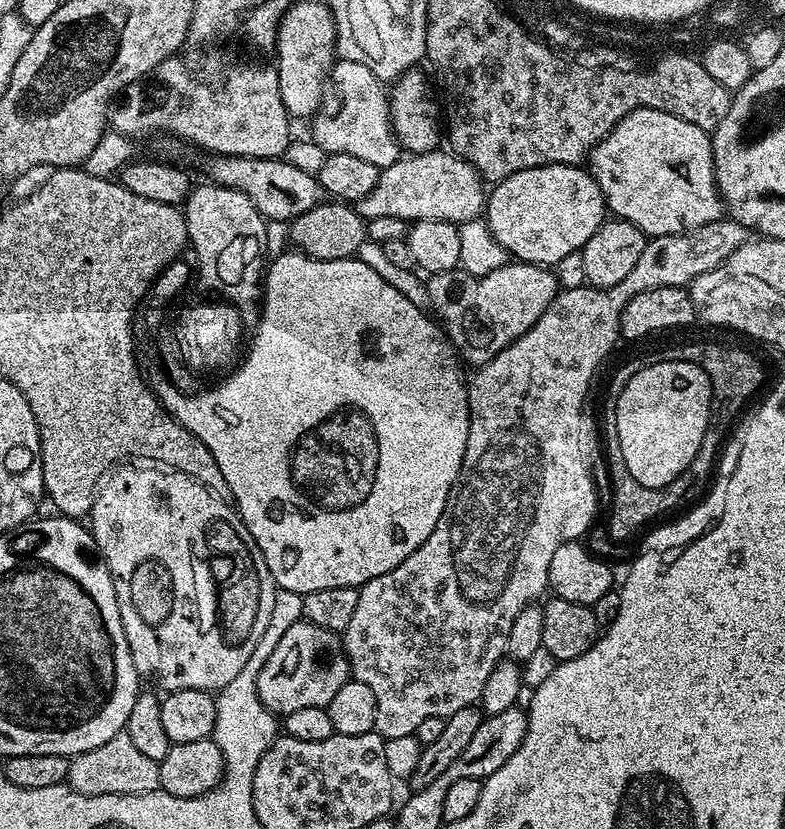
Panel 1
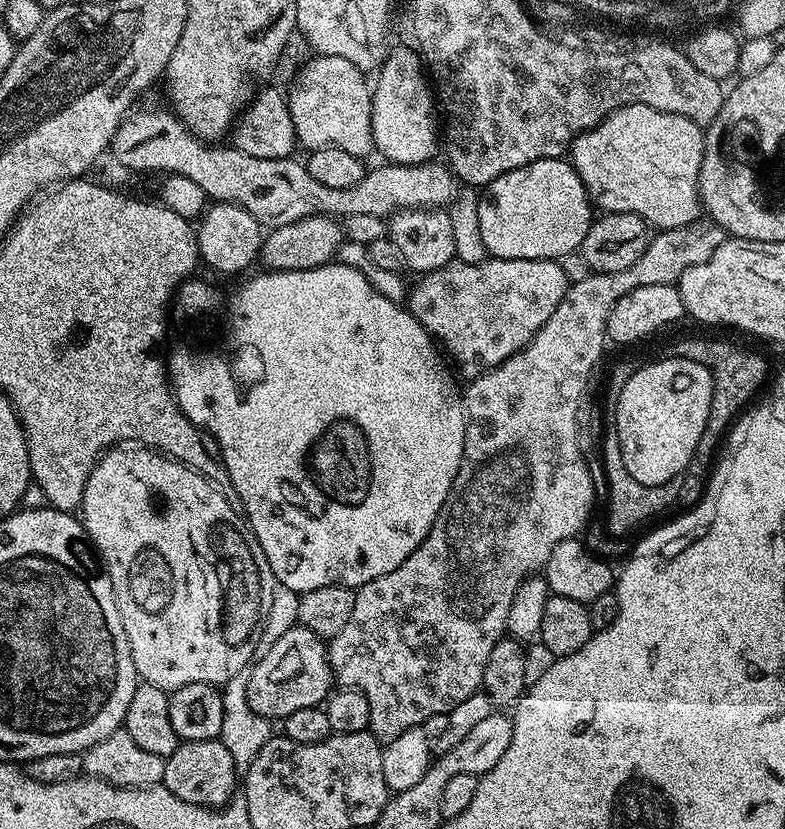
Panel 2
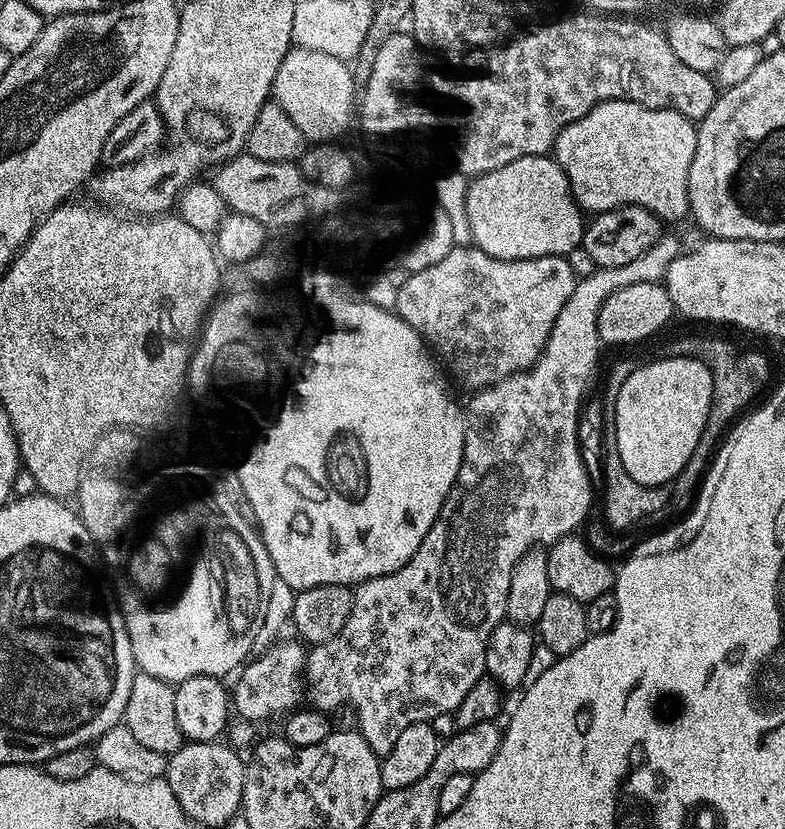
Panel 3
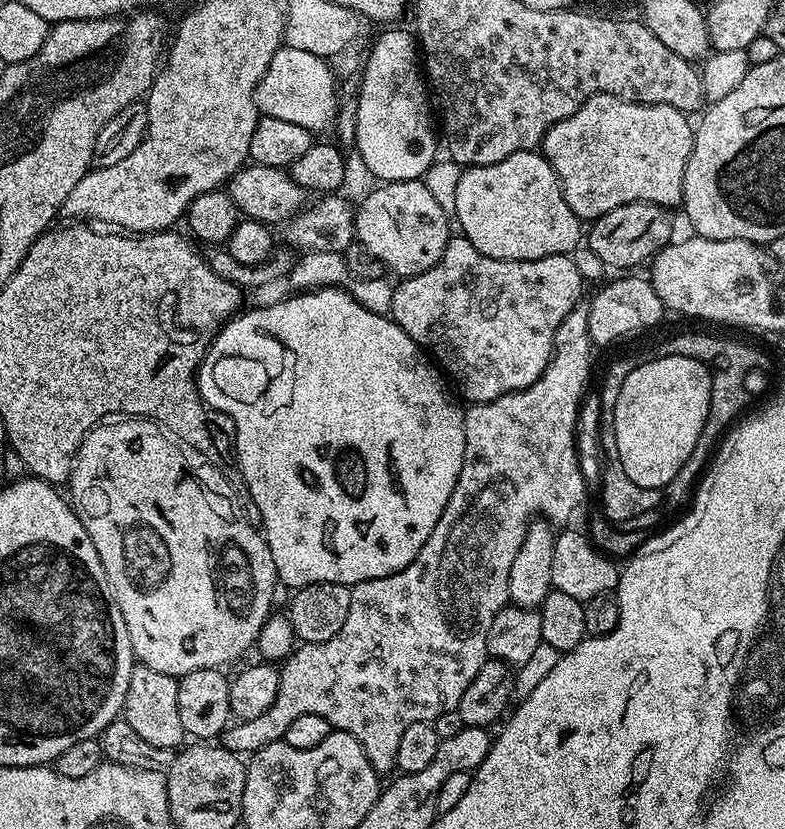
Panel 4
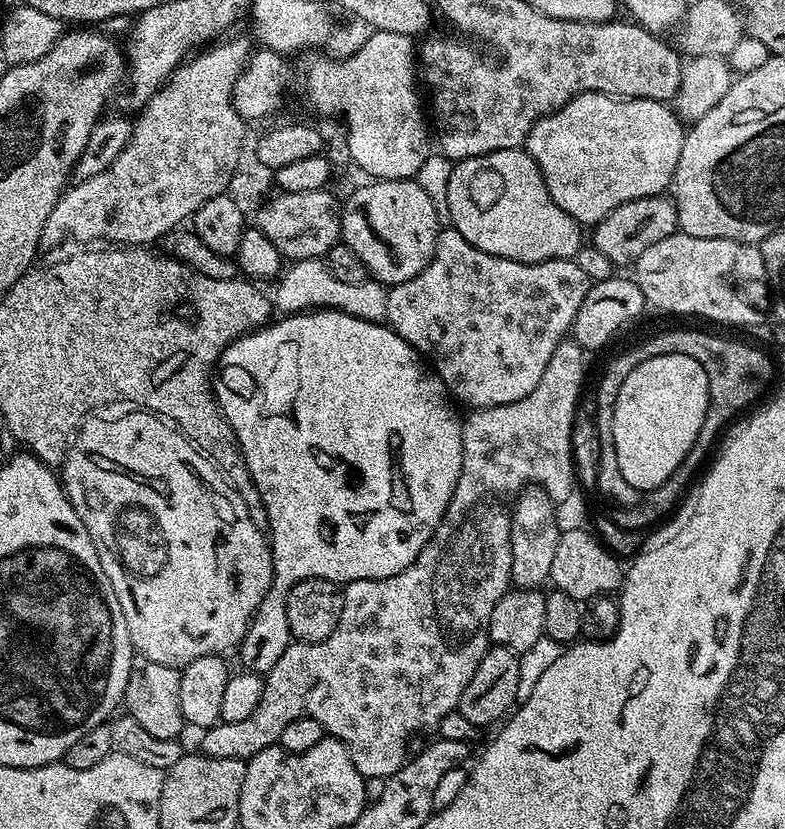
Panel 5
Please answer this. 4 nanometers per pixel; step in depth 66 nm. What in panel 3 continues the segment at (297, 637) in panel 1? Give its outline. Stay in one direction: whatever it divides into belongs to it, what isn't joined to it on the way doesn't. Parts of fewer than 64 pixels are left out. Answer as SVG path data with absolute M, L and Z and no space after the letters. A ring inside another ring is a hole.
M295 639L283 640L273 644L271 648L263 649L259 653L260 660L249 659L239 669L235 677L236 685L231 685L230 688L230 704L235 715L236 712L240 715L237 717L241 721L257 722L256 720L268 720L271 716L283 717L301 703L306 648Z

